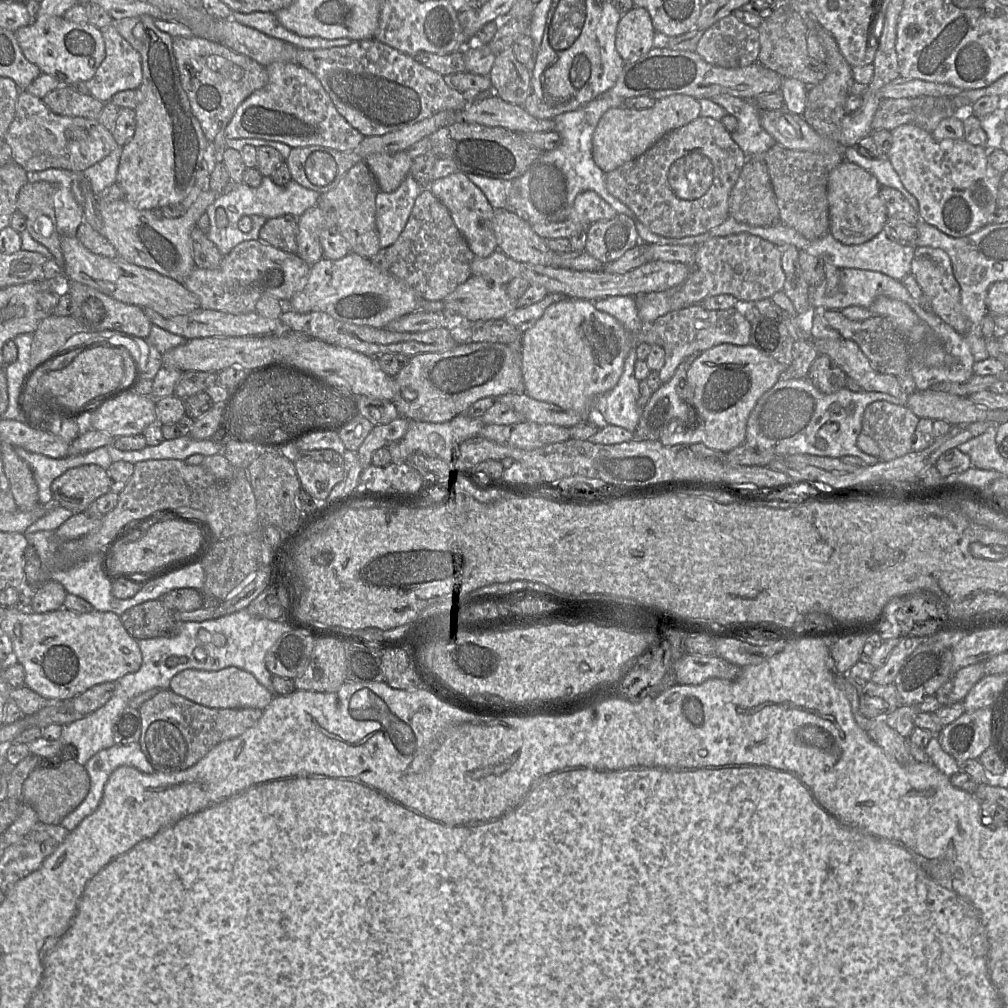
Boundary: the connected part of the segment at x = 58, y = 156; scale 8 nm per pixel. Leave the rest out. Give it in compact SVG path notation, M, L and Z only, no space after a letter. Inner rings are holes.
M26 90L19 92L15 116L4 140L12 150L12 161L27 172L60 168L73 173L81 173L120 147L112 133L99 124L97 120L56 114L40 98ZM76 126L87 131L88 137L85 140L76 141L66 137L66 130Z

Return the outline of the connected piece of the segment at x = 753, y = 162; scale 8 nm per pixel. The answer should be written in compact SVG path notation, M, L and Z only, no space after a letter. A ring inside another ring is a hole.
M749 157L729 196L729 217L754 227L779 223L779 208L765 162Z

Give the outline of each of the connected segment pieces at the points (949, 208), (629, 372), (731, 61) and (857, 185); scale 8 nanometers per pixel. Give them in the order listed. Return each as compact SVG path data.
M913 123L901 125L891 134L892 146L886 157L905 189L917 199L920 220L955 238L990 223L1002 176L990 168L986 147L971 145L965 139L937 141Z
M634 347L625 359L623 373L616 386L592 400L592 407L600 411L607 424L622 427L632 433L642 411L637 407L639 381L634 376L636 361Z
M733 14L711 27L700 38L695 51L706 62L724 68L738 68L758 62L758 29L742 23Z
M843 160L831 171L827 184L827 200L830 233L837 241L845 245L860 245L883 230L888 216L880 189L881 185L876 177L847 160Z

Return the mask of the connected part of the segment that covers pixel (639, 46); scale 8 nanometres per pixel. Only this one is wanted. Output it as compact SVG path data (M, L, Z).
M634 6L621 15L615 46L624 62L635 61L655 47L656 31L648 11Z

